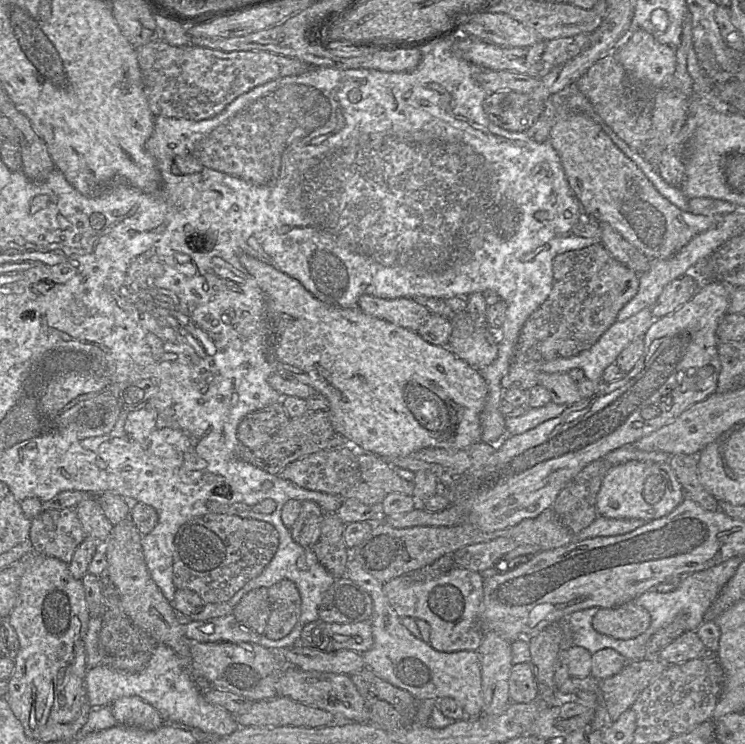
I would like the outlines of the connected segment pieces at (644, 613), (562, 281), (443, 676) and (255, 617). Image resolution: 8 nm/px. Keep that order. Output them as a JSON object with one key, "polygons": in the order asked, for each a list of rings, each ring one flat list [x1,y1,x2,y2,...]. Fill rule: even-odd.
{"polygons":[[[634,601,614,608,599,608,593,628,615,639,628,640,644,633,650,626,649,612]],[[601,242,580,250,571,250,553,259,553,287,548,298,526,320,515,347,508,373,501,380,503,390,530,390,538,384,541,366,556,358,568,358,590,349,615,323,622,307,639,288,639,274,617,261]],[[350,557,345,576,360,585,372,598,371,617,374,644,362,654,365,666,379,678,406,690,419,702,452,698,463,708,466,717,476,718,483,713,482,675,478,651,440,652,429,643,416,638,401,623,401,618,387,599,383,583,369,574]],[[259,587,246,593,233,609,236,620,244,627,262,635,269,618,267,588]]]}

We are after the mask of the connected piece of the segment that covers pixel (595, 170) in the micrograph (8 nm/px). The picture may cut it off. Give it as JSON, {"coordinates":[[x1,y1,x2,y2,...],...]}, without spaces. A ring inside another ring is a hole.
{"coordinates":[[576,112,559,113,547,139,560,157,567,182,583,212,597,222,607,222,648,259,667,259,694,236,716,225,722,215,696,215,680,210,664,198,638,168,591,118]]}

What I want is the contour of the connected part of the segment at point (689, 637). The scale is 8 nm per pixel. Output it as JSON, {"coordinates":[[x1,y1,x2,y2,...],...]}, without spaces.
{"coordinates":[[686,631,672,643,663,648,657,659,666,664,679,664,700,658,706,652,696,631]]}

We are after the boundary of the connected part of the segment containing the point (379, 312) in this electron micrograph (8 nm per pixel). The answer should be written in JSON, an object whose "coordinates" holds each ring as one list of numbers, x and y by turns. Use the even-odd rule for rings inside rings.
{"coordinates":[[364,294,359,297,357,305,367,315,416,332,431,315,426,306,413,298,383,299]]}

